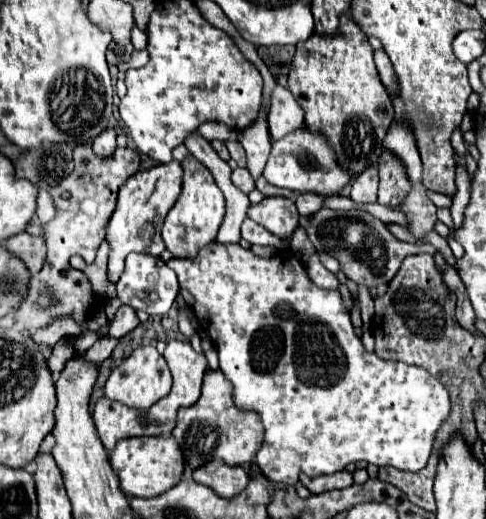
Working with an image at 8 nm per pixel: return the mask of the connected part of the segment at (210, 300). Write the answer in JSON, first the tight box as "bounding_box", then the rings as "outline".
{"bounding_box":[168,241,452,485],"outline":[[[214,241],[208,247],[200,249],[198,259],[170,259],[168,267],[178,275],[180,287],[188,289],[194,295],[194,307],[192,307],[194,315],[196,315],[198,323],[206,329],[206,333],[210,335],[210,339],[212,339],[212,343],[218,351],[220,371],[234,385],[232,397],[234,397],[236,407],[240,411],[254,411],[264,425],[264,441],[262,441],[262,449],[256,455],[256,463],[260,465],[262,473],[270,481],[282,481],[282,483],[288,483],[288,485],[296,485],[300,471],[304,471],[306,475],[312,475],[312,477],[330,475],[330,473],[342,471],[348,463],[356,463],[356,461],[366,461],[366,463],[376,465],[376,467],[404,465],[404,467],[396,467],[396,469],[410,471],[410,473],[416,473],[422,467],[426,467],[426,463],[432,455],[434,437],[436,437],[438,429],[442,427],[442,423],[450,417],[450,407],[452,407],[450,393],[446,391],[446,387],[434,375],[430,375],[422,367],[408,365],[408,363],[402,363],[402,361],[380,359],[376,353],[368,353],[364,349],[362,341],[354,333],[354,327],[350,323],[350,313],[342,305],[340,293],[316,287],[310,281],[310,277],[306,273],[306,267],[302,265],[302,261],[296,255],[278,253],[270,259],[262,259],[262,257],[256,257],[248,249],[242,249],[238,243],[222,245],[222,243]]]}

